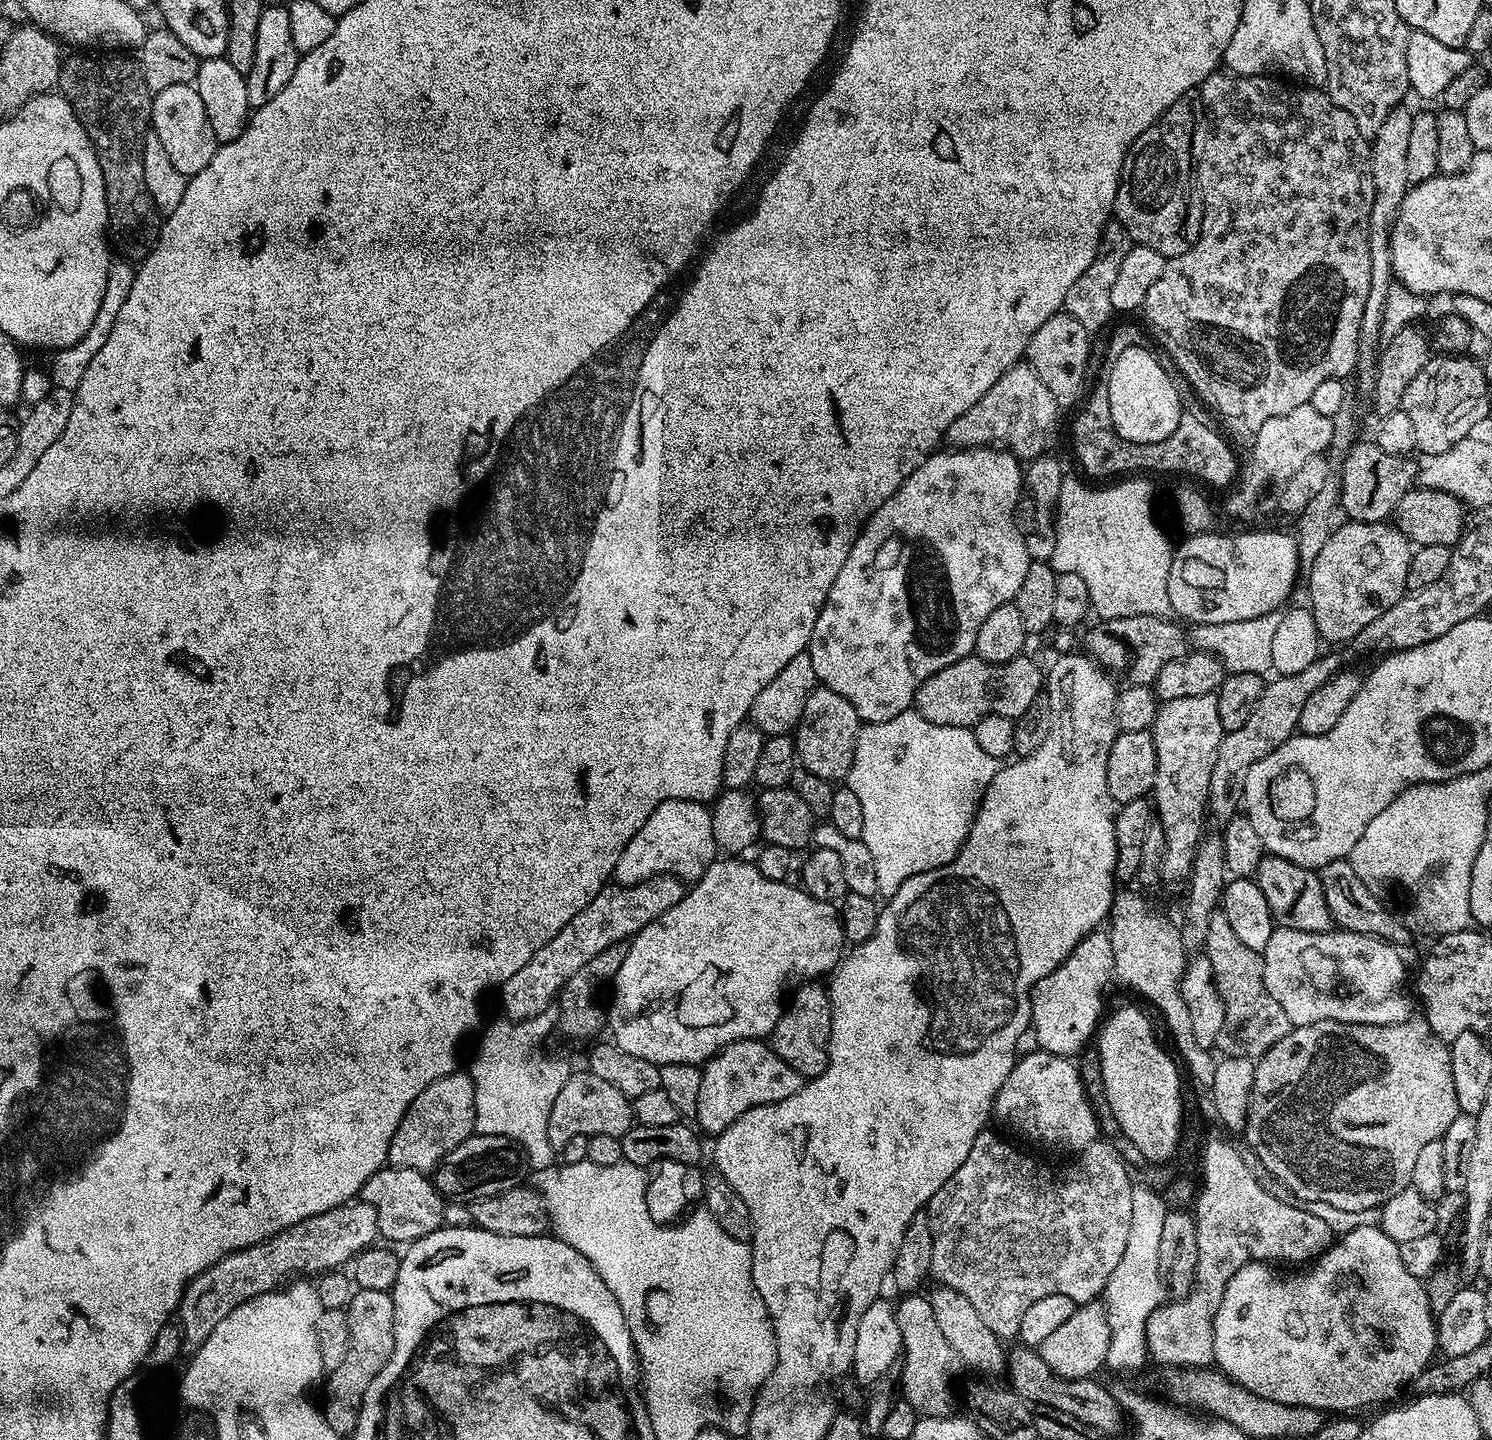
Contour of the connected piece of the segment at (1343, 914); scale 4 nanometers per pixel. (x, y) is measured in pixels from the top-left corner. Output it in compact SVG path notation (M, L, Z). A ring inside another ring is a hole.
M1347 859L1335 860L1330 862L1325 868L1319 869L1320 881L1322 882L1322 890L1326 893L1326 904L1330 906L1332 920L1343 931L1357 932L1363 936L1378 936L1381 940L1393 946L1405 946L1412 940L1412 936L1408 933L1408 928L1375 896L1373 885L1366 883L1362 878L1358 878L1358 874L1354 874L1351 864Z

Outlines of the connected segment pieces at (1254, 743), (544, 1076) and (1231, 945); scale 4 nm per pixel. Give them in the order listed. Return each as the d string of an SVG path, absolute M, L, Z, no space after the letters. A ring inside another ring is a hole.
M1332 650L1329 656L1321 655L1296 674L1277 675L1274 679L1276 681L1273 684L1271 681L1258 698L1250 718L1246 718L1246 722L1242 722L1238 730L1224 733L1218 746L1218 758L1214 762L1214 774L1210 774L1207 807L1207 811L1211 815L1213 812L1220 822L1237 815L1238 805L1244 799L1244 783L1246 774L1250 774L1250 766L1266 758L1266 754L1282 746L1282 742L1294 735L1298 728L1298 714L1302 714L1306 698L1310 698L1310 694L1314 694L1318 686L1326 686L1329 678L1345 667L1343 658L1336 652L1339 651Z
M551 1011L538 1014L535 1020L500 1018L496 1028L481 1038L480 1053L470 1067L476 1087L478 1128L508 1128L504 1136L519 1143L532 1166L553 1163L554 1150L546 1138L546 1126L550 1122L552 1100L558 1098L560 1085L570 1075L566 1061L552 1060L551 1054L544 1052L544 1043L557 1024L557 1017Z
M1217 910L1209 920L1209 929L1206 933L1205 942L1202 947L1203 955L1208 957L1212 973L1216 979L1216 989L1222 998L1222 1006L1226 1010L1226 1018L1222 1022L1222 1030L1216 1039L1216 1048L1219 1049L1225 1057L1233 1056L1234 1058L1246 1058L1257 1061L1274 1046L1274 1042L1282 1042L1286 1034L1291 1032L1293 1024L1290 1018L1286 1018L1282 1006L1270 998L1266 990L1264 981L1264 957L1261 953L1250 950L1250 946L1245 946L1238 937L1234 935L1234 929L1230 927L1230 921L1226 919L1223 910Z

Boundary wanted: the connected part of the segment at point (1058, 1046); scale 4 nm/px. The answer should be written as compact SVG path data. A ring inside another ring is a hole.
M1107 931L1091 932L1063 962L1046 978L1036 981L1032 998L1032 1022L1030 1027L1037 1035L1039 1051L1055 1056L1076 1058L1089 1047L1088 1040L1097 1035L1101 1023L1100 1011L1104 1008L1104 996L1100 991L1113 979L1114 953Z

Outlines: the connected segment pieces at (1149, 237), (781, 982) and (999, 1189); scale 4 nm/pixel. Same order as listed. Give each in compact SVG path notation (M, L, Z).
M1185 98L1183 100L1179 100L1178 102L1174 102L1174 106L1170 106L1164 113L1159 116L1153 124L1151 124L1144 133L1142 133L1141 136L1138 137L1137 140L1133 142L1133 144L1130 146L1130 150L1126 154L1126 158L1124 159L1124 165L1122 166L1122 170L1120 171L1120 185L1118 186L1118 190L1116 191L1116 207L1114 209L1114 216L1115 219L1119 220L1120 224L1124 229L1128 231L1128 236L1131 238L1133 245L1141 244L1142 246L1150 246L1150 250L1158 250L1158 254L1162 254L1164 257L1170 257L1170 256L1177 256L1178 254L1186 254L1186 250L1190 250L1190 246L1194 246L1194 242L1198 238L1198 234L1200 233L1200 217L1202 215L1201 209L1199 207L1192 208L1192 204L1190 201L1188 201L1188 184L1190 188L1190 181L1193 179L1194 176L1194 165L1192 163L1192 133L1196 131L1196 121L1197 117L1194 115L1194 104L1191 99Z
M717 858L700 875L699 880L685 891L682 902L670 906L670 910L666 910L666 914L662 914L657 920L650 922L639 934L632 937L628 944L626 959L622 961L622 966L618 966L616 975L611 981L612 1004L610 1000L606 1008L606 1024L610 1032L612 1028L613 1037L611 1036L611 1039L616 1047L621 1048L626 1054L634 1054L634 1058L646 1058L646 1062L654 1062L659 1065L680 1063L687 1066L695 1066L694 1064L700 1066L728 1044L739 1040L758 1040L771 1037L774 1026L786 1007L784 987L787 986L788 979L804 982L809 978L820 978L823 972L831 973L840 963L842 953L846 948L846 941L840 925L837 905L827 900L815 900L813 896L809 896L804 891L803 887L797 886L795 883L792 885L792 882L766 878L756 869L755 863L743 864L740 860L742 859Z
M985 1130L974 1138L966 1162L930 1198L926 1215L934 1238L931 1275L937 1276L943 1287L963 1294L996 1336L1019 1337L1022 1318L1038 1298L1062 1294L1078 1306L1093 1303L1108 1285L1114 1266L1122 1262L1126 1241L1130 1239L1130 1198L1134 1187L1128 1177L1129 1165L1104 1138L1079 1149L1077 1156L1080 1157L1069 1164L1043 1164Z

